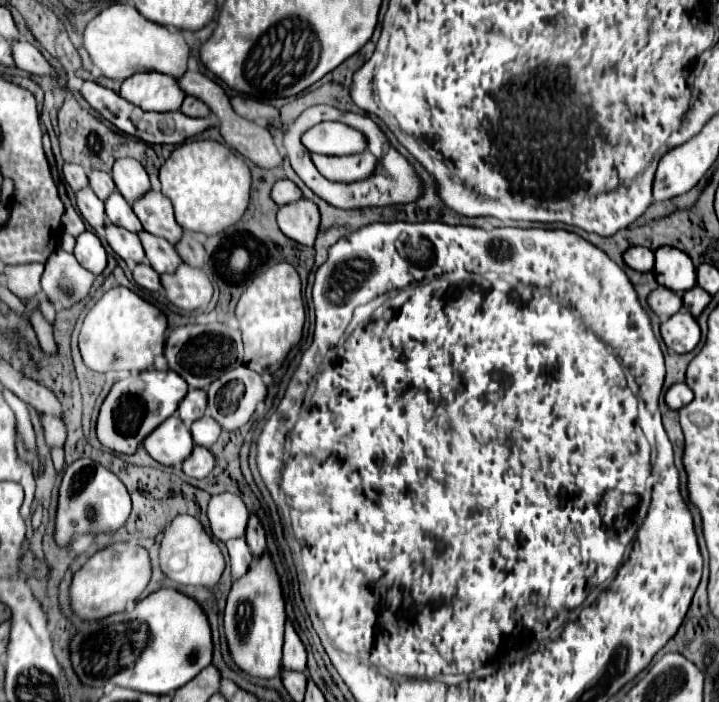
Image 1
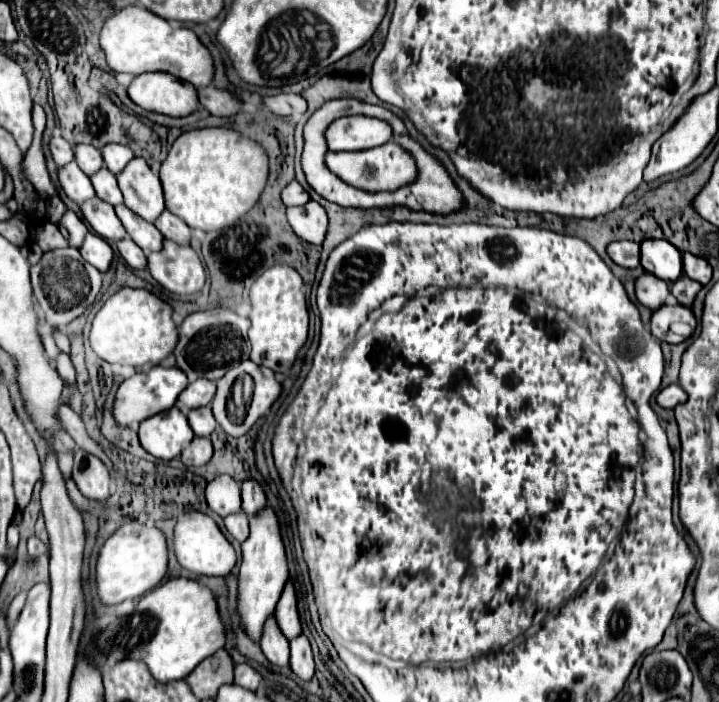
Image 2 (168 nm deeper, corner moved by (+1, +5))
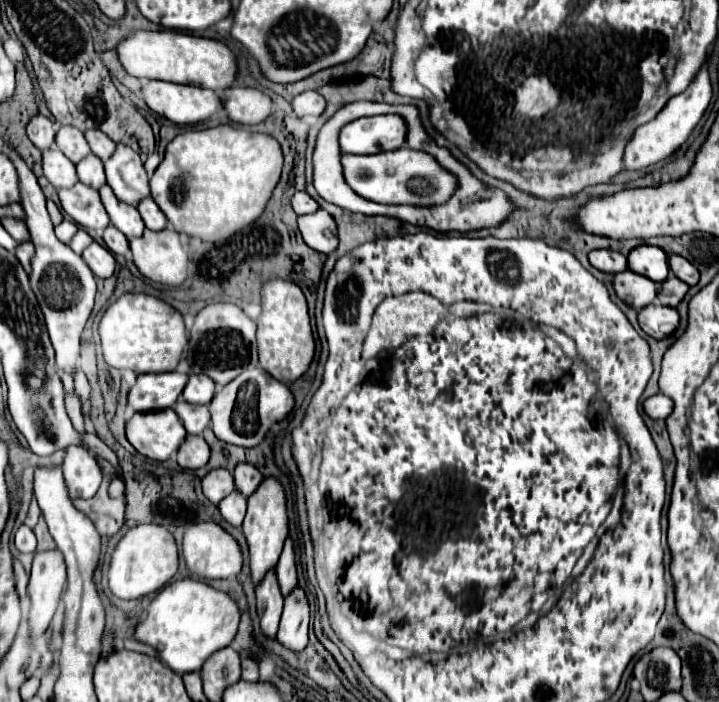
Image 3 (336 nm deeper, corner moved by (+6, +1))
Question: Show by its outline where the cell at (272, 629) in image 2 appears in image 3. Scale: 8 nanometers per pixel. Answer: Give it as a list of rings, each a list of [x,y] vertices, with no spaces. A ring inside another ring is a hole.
[[[275,573],[267,575],[263,585],[255,589],[257,593],[257,615],[261,633],[269,639],[277,637],[277,627],[283,611],[283,597],[279,595],[279,585],[275,583]]]

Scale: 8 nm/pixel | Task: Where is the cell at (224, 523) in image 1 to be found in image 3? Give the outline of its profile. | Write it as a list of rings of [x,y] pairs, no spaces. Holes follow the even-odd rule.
[[[213,469],[203,477],[203,495],[213,505],[219,505],[233,491],[235,491],[233,473],[227,469]]]

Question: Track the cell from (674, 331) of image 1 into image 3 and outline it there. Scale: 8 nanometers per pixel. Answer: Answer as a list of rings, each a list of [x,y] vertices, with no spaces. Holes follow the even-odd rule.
[[[647,305],[639,311],[641,329],[653,339],[665,339],[679,327],[679,313],[665,305]]]

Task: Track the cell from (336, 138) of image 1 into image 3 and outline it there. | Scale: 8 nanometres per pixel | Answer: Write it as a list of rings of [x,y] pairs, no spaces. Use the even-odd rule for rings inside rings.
[[[375,115],[369,119],[355,119],[339,131],[339,147],[343,153],[371,155],[399,149],[405,143],[405,127],[399,115]]]

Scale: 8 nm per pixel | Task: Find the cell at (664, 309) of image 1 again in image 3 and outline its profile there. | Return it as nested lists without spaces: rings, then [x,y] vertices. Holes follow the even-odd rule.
[[[623,271],[615,275],[613,285],[619,299],[623,299],[627,305],[631,305],[637,311],[651,305],[657,295],[657,285],[651,279],[633,271]]]

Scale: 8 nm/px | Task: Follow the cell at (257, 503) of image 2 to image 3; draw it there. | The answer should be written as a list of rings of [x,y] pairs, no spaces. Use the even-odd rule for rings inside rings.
[[[249,463],[237,465],[233,471],[233,477],[235,477],[235,489],[245,497],[253,495],[257,491],[259,483],[263,481],[263,475]]]

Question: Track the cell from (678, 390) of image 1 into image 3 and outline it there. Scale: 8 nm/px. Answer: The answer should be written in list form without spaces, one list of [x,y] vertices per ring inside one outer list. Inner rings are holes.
[[[657,393],[655,397],[649,397],[643,403],[643,409],[651,419],[667,419],[671,415],[671,411],[673,411],[673,401],[667,395]]]

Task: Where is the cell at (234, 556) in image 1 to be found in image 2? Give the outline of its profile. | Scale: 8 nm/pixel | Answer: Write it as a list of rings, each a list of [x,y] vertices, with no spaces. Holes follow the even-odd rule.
[[[244,511],[224,517],[224,525],[230,535],[234,535],[240,543],[244,543],[244,539],[248,537],[248,515],[244,515]]]

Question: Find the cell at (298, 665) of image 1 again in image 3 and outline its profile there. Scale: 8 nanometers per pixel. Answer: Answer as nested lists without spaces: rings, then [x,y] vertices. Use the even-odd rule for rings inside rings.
[[[291,539],[285,541],[285,549],[283,549],[283,555],[281,555],[279,563],[277,563],[275,575],[277,575],[277,581],[279,581],[281,595],[287,597],[297,587],[297,571],[295,571],[295,557],[293,557]]]

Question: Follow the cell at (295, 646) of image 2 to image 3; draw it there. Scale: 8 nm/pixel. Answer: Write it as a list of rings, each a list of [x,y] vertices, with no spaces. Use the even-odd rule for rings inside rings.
[[[297,587],[285,599],[277,641],[285,649],[293,653],[301,653],[307,647],[307,629],[309,629],[309,603],[305,591]]]

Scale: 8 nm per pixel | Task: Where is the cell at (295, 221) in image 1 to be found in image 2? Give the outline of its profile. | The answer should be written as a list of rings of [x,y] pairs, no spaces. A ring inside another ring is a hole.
[[[310,201],[300,207],[288,207],[286,215],[294,233],[300,239],[312,245],[322,245],[324,235],[328,233],[328,215],[322,205],[318,205],[316,201]]]

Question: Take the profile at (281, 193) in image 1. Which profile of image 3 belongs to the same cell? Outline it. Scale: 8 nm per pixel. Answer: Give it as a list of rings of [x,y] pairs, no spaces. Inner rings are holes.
[[[299,191],[299,193],[295,193],[293,197],[291,197],[291,205],[293,205],[293,211],[297,213],[297,215],[305,215],[305,213],[313,213],[313,211],[317,211],[319,209],[319,205],[317,205],[317,201],[313,201],[305,191]]]

